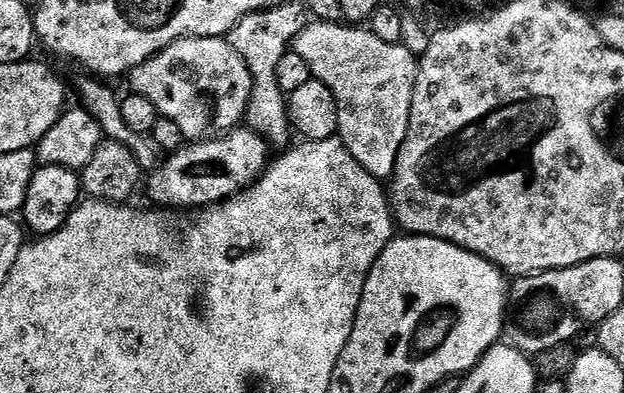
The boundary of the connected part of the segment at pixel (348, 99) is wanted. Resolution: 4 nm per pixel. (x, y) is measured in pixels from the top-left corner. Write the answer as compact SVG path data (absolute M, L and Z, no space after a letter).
M312 22L303 28L294 41L294 51L302 54L313 77L321 80L334 94L338 102L338 139L354 154L358 166L375 180L384 182L391 177L410 126L410 106L416 85L417 57L410 54L403 44L382 42L364 26L349 26L344 22Z

